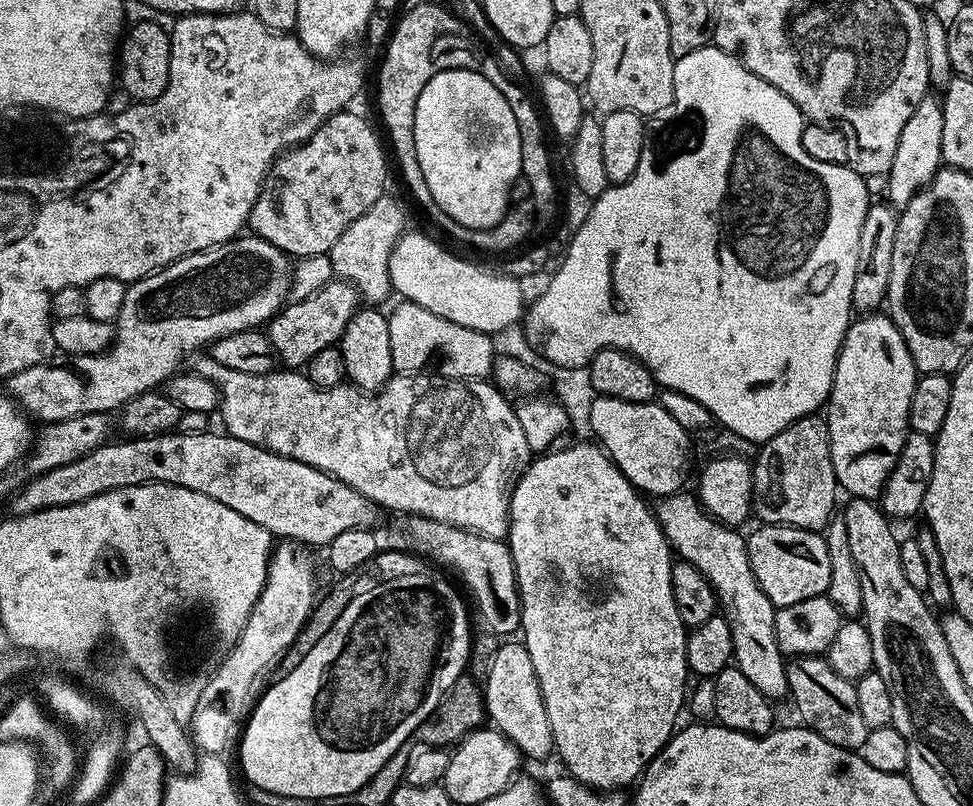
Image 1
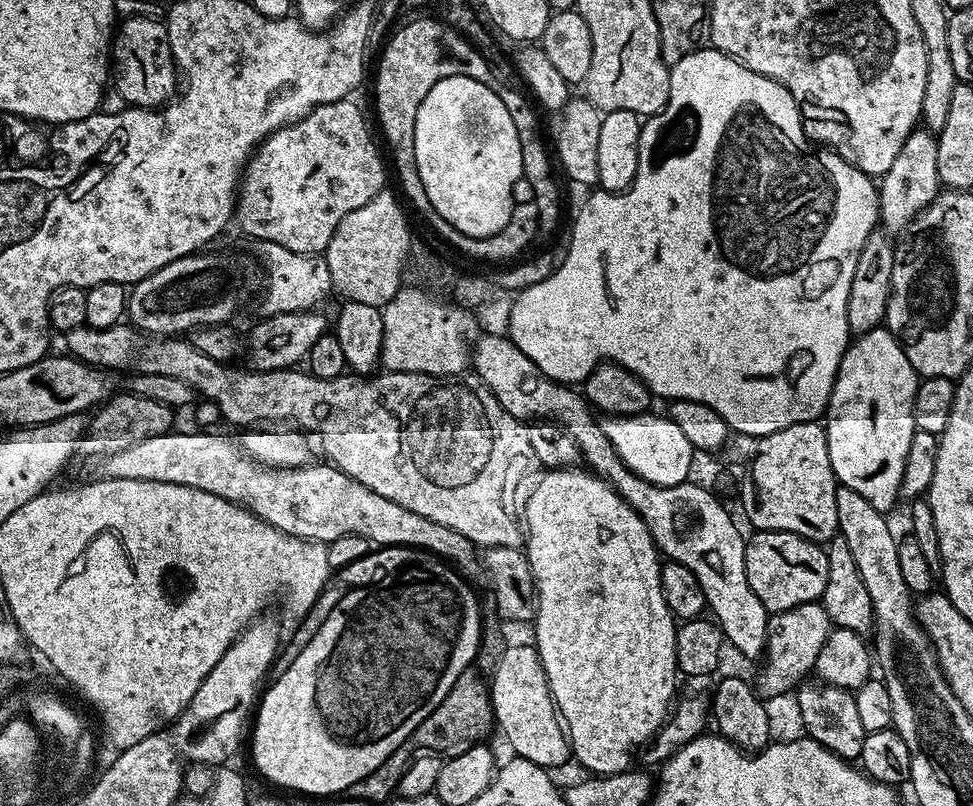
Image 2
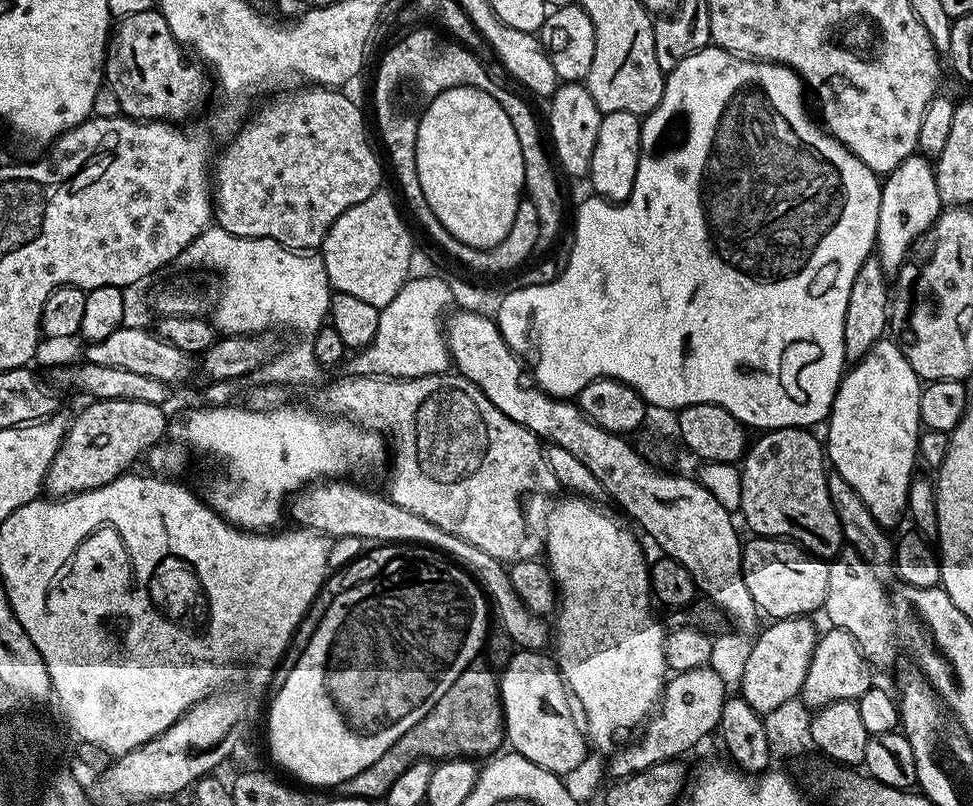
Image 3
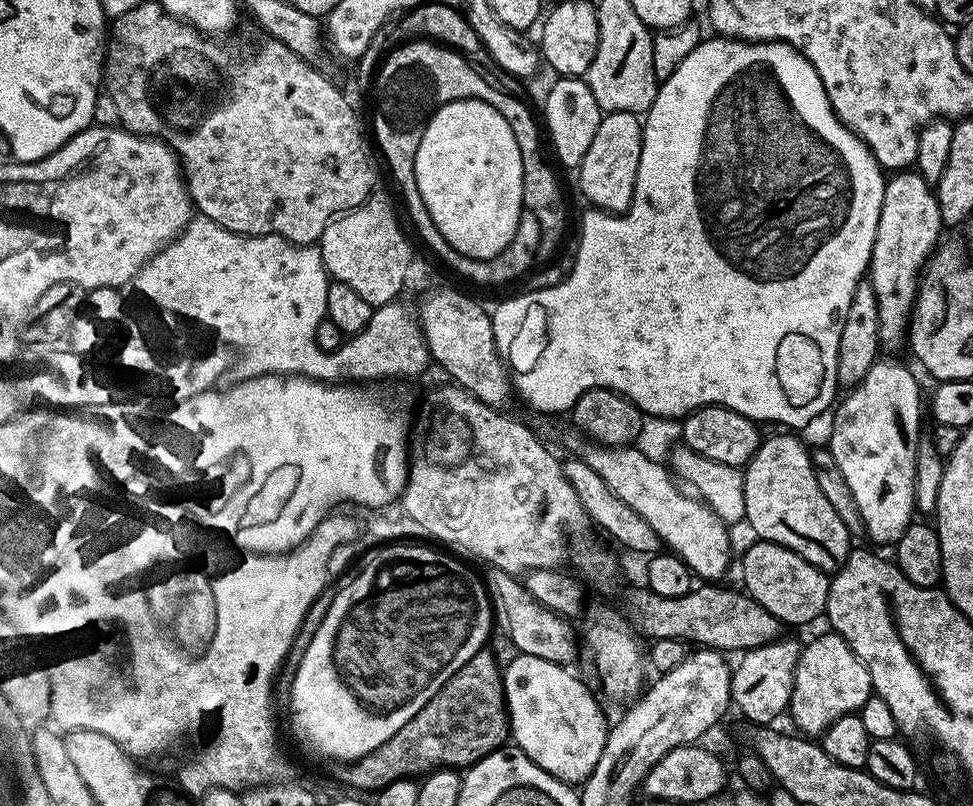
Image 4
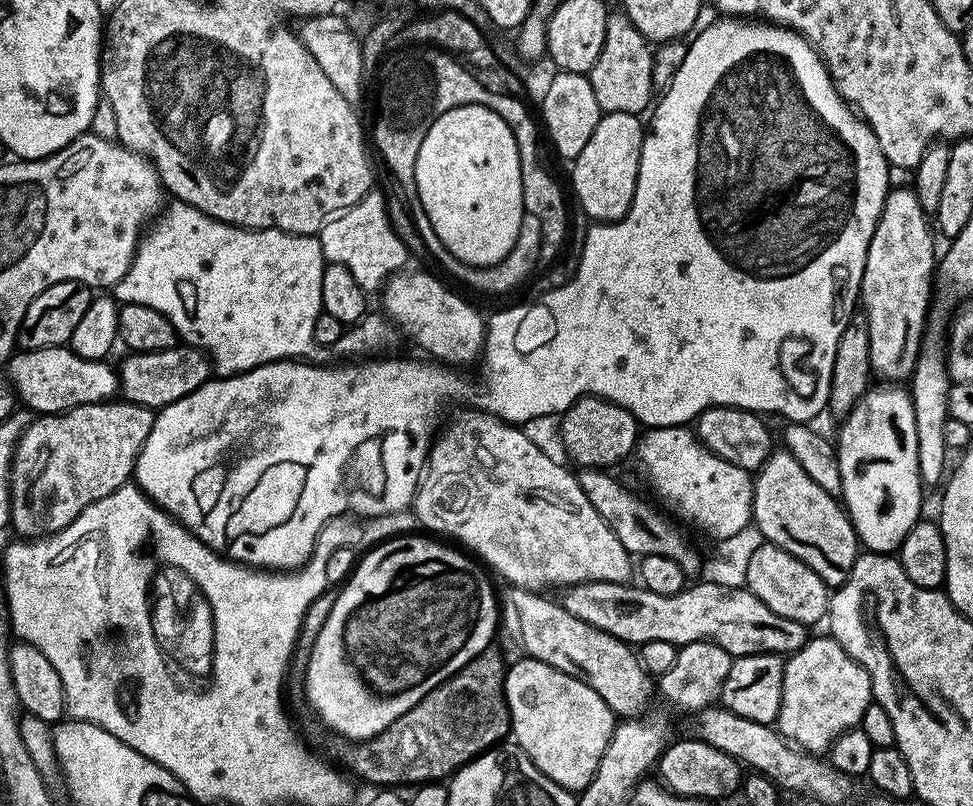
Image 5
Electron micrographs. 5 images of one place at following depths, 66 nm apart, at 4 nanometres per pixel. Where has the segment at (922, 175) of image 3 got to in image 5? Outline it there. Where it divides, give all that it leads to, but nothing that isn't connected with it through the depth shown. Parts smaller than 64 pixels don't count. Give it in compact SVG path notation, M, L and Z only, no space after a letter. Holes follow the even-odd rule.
M893 187L889 191L888 197L884 200L884 209L880 215L880 221L876 223L874 234L870 238L870 246L866 254L866 266L862 274L862 282L860 283L859 299L862 301L862 314L868 319L868 329L870 330L870 366L873 373L878 377L881 376L881 381L899 383L907 381L915 368L918 355L920 353L921 343L924 339L924 333L921 331L924 328L925 316L928 312L930 304L930 294L932 292L932 284L934 288L934 257L937 255L936 248L932 245L932 232L934 233L933 225L930 223L929 213L920 205L920 199L916 196L915 191L911 187L896 188Z

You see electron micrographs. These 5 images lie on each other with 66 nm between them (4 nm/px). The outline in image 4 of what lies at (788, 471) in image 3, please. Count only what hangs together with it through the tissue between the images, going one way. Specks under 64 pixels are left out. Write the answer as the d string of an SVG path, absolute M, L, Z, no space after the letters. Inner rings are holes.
M784 435L788 436L761 439L758 450L742 469L746 498L744 520L759 539L794 550L825 574L835 573L850 551L850 533L834 506L830 506L826 494L820 492L816 471L812 468L812 452L804 449L803 442L796 437L799 435ZM792 480L800 480L796 492L792 492ZM776 484L780 492L776 492Z

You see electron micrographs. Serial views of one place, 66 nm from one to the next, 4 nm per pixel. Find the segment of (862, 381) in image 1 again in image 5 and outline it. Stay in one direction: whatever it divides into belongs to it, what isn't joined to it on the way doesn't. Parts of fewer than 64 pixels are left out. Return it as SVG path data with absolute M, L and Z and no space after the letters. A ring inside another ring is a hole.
M904 386L873 387L854 405L840 425L840 441L834 444L834 464L840 467L840 488L844 491L843 507L856 531L856 539L869 552L892 554L922 518L920 503L925 493L920 483L920 458L918 433L915 429L912 393Z

